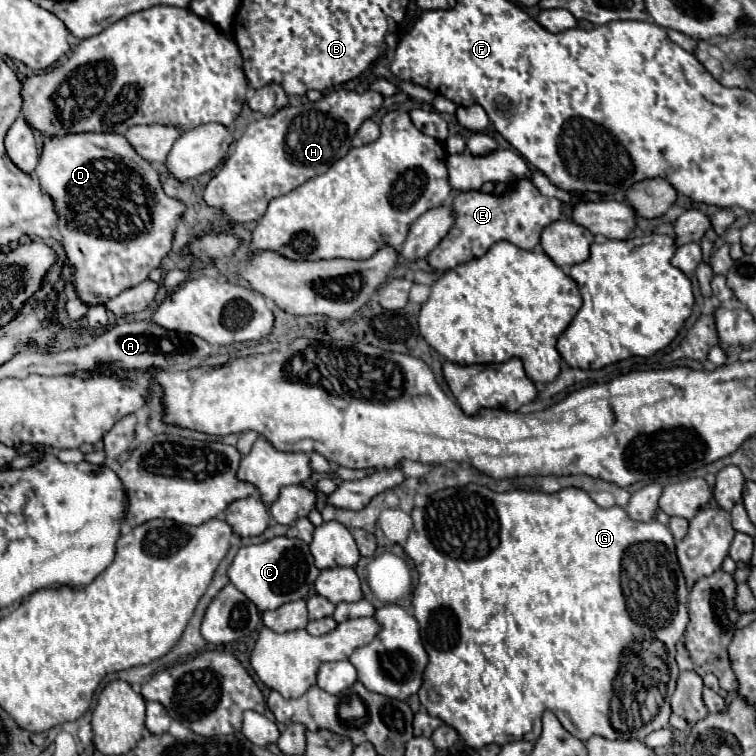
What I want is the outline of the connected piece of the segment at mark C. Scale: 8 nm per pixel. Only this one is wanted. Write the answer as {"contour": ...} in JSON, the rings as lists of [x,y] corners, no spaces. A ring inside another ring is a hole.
{"contour":[[[287,535],[273,537],[259,545],[247,545],[241,547],[227,571],[229,581],[249,599],[257,605],[257,609],[273,611],[285,603],[305,599],[313,583],[319,575],[319,569],[315,567],[313,555],[309,551],[309,545],[301,539],[291,539]]]}

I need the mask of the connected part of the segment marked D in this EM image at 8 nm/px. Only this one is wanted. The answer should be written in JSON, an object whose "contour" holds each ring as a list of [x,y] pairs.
{"contour":[[[75,133],[75,135],[65,135],[65,137],[53,137],[53,139],[49,137],[49,139],[43,141],[43,153],[39,157],[39,165],[37,165],[35,173],[39,177],[43,193],[47,193],[53,199],[53,207],[57,211],[57,231],[61,233],[61,245],[65,249],[67,263],[73,269],[75,293],[77,293],[77,297],[83,303],[87,303],[87,305],[97,305],[97,303],[105,305],[109,299],[117,297],[125,289],[135,287],[141,281],[145,281],[149,277],[149,273],[155,267],[159,267],[161,261],[169,255],[171,245],[173,245],[173,237],[175,237],[175,231],[177,231],[177,225],[179,225],[179,221],[181,221],[181,217],[183,217],[187,207],[185,207],[183,201],[165,195],[157,169],[149,161],[141,159],[141,155],[137,155],[137,151],[133,151],[133,147],[129,147],[129,141],[123,135],[117,135],[117,133]]]}

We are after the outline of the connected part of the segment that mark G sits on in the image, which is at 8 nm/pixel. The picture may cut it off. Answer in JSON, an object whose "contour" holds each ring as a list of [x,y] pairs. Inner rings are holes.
{"contour":[[[475,483],[457,487],[457,489],[441,489],[433,493],[423,509],[411,511],[411,517],[413,517],[413,531],[403,549],[413,559],[419,573],[419,585],[413,591],[413,615],[419,621],[421,639],[429,655],[429,663],[423,673],[423,685],[417,695],[429,715],[451,725],[459,733],[459,737],[473,749],[481,749],[489,743],[497,743],[503,747],[511,741],[519,741],[525,737],[527,741],[537,741],[541,735],[541,713],[545,709],[551,709],[559,717],[561,725],[575,737],[579,737],[581,741],[587,741],[593,735],[601,735],[605,739],[621,739],[617,731],[621,731],[623,735],[633,733],[634,739],[643,741],[648,734],[658,730],[659,727],[669,726],[669,713],[672,711],[670,697],[676,689],[679,677],[679,668],[675,660],[676,644],[685,633],[689,617],[687,617],[685,579],[677,565],[671,531],[665,525],[657,521],[647,521],[647,523],[633,521],[627,515],[627,511],[617,505],[609,509],[601,509],[579,487],[565,487],[557,493],[543,493],[543,491],[533,493],[533,491],[519,491],[519,489],[495,493]],[[627,549],[633,549],[633,577],[641,589],[641,603],[633,603],[633,613],[629,611],[631,607],[627,607],[627,599],[623,597],[623,591],[621,591],[621,563]],[[635,641],[643,641],[645,653],[643,653],[643,647],[641,647],[641,653],[637,651],[637,647],[631,647],[635,645]],[[431,687],[435,687],[437,693],[441,695],[439,703],[431,703],[427,699],[427,691]]]}

